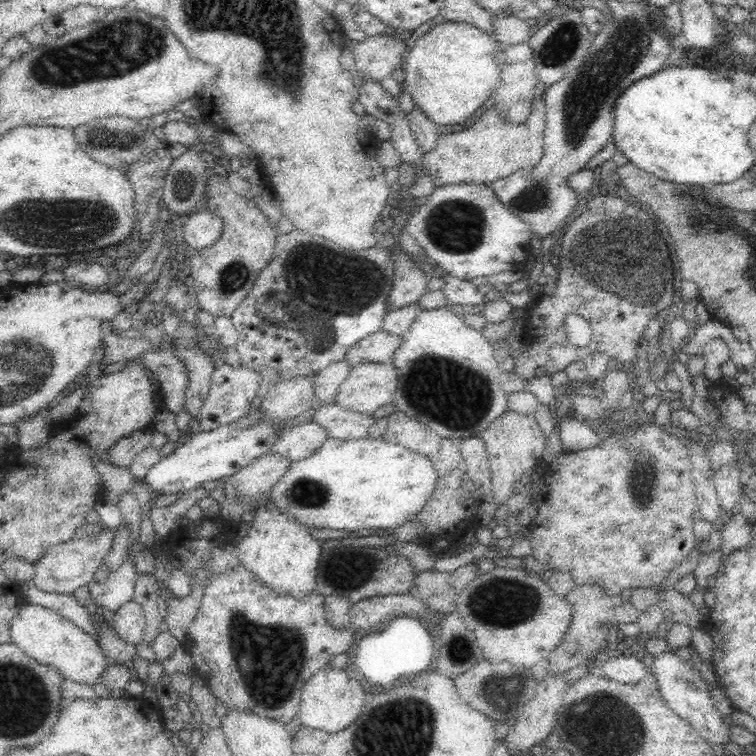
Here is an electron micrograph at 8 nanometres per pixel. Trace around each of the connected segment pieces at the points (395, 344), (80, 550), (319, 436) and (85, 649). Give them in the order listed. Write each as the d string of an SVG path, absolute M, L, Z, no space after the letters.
M382 329L374 334L360 339L345 354L345 359L352 367L368 362L388 363L401 343L402 336L386 334Z
M104 528L100 533L87 534L72 538L51 546L34 565L33 582L42 591L47 593L73 594L76 588L93 581L94 573L112 548L113 538L118 529Z
M294 422L277 438L270 452L287 458L291 463L312 456L329 436L317 422Z
M30 604L22 607L11 621L11 642L21 648L26 656L57 668L64 679L92 686L100 682L99 678L107 666L106 654L96 638L82 632L71 620L51 608Z

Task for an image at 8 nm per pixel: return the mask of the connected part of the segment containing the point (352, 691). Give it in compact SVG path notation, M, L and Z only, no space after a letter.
M326 664L316 674L306 681L302 688L301 700L298 706L296 717L300 720L301 726L318 729L328 734L336 734L341 730L346 730L362 714L366 694L360 688L356 680L361 680L359 676L354 678L356 672L346 669L337 669Z

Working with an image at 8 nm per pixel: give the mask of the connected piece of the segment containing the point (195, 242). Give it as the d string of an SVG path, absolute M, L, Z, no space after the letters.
M203 208L189 214L182 227L183 250L195 251L212 246L221 235L223 220Z

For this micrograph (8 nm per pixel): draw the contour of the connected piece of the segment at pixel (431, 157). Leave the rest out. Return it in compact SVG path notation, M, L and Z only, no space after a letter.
M542 89L536 93L531 113L522 125L503 121L504 116L499 114L495 105L488 104L488 108L471 127L446 135L438 134L438 146L423 156L422 175L430 175L434 179L434 188L470 182L489 185L496 179L514 174L516 170L534 168L543 156L546 111Z

